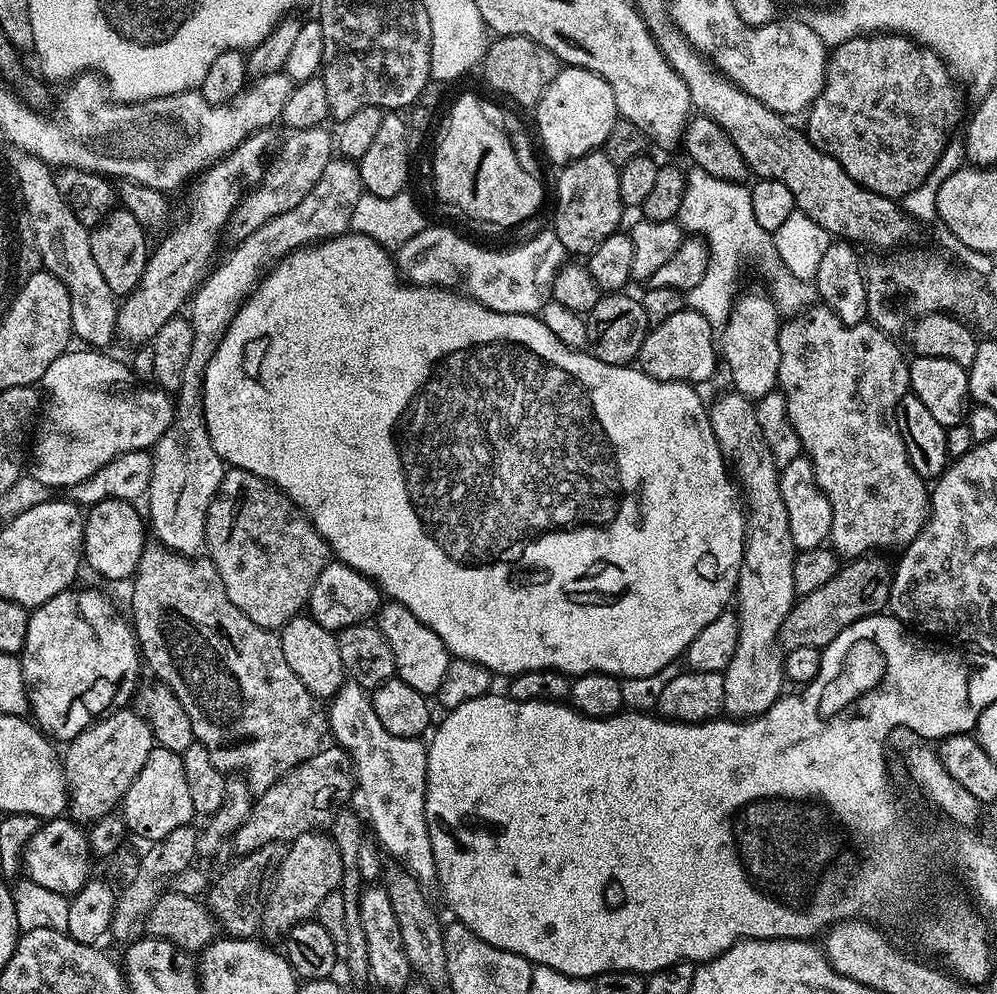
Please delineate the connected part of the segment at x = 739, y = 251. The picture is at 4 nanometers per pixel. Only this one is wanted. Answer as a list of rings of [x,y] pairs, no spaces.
[[[698,167],[689,169],[685,180],[683,227],[688,230],[690,228],[694,231],[691,233],[704,237],[709,251],[706,274],[697,286],[687,289],[685,293],[685,303],[691,311],[702,314],[714,328],[723,327],[732,312],[740,260],[742,254],[746,253],[754,256],[757,266],[772,281],[770,292],[781,317],[791,319],[793,316],[799,316],[805,308],[819,299],[815,283],[794,278],[794,274],[786,269],[778,254],[773,233],[764,230],[755,221],[754,210],[751,209],[752,191],[745,183],[716,178]]]

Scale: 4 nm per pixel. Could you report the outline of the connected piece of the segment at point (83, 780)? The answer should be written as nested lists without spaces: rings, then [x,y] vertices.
[[[132,708],[120,709],[108,715],[69,741],[65,747],[66,752],[62,754],[64,780],[68,788],[69,817],[82,826],[90,826],[106,813],[115,811],[123,801],[126,790],[142,770],[147,758],[153,755],[155,744],[149,724],[138,711]]]

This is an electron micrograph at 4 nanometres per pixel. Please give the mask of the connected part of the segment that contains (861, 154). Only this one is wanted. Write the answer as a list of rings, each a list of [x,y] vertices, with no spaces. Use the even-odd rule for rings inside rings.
[[[855,36],[831,49],[824,88],[806,112],[806,135],[812,145],[827,156],[833,156],[842,170],[866,190],[879,196],[903,198],[920,187],[937,167],[940,153],[949,143],[948,135],[960,116],[959,90],[950,79],[948,65],[931,48],[916,43],[911,36]]]

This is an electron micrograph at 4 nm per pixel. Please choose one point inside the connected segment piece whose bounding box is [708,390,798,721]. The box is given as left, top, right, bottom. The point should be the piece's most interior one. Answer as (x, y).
(765, 592)

